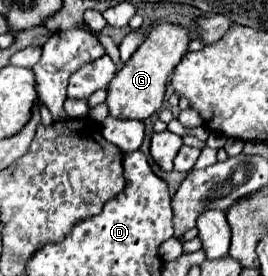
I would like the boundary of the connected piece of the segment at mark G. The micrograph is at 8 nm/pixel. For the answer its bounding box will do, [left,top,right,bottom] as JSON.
[108,23,188,121]

